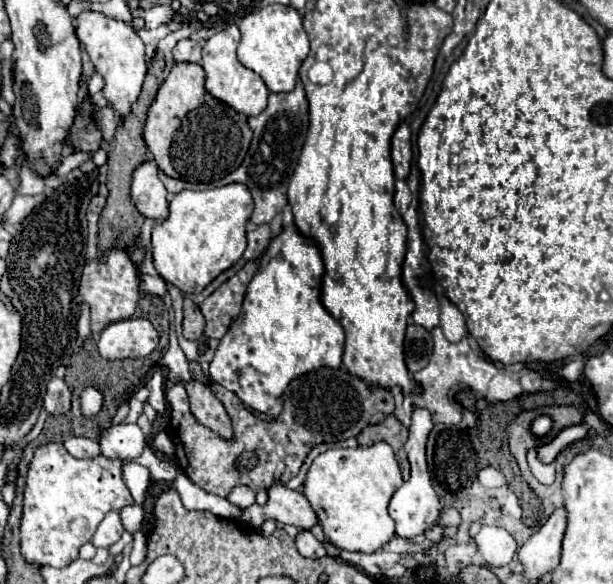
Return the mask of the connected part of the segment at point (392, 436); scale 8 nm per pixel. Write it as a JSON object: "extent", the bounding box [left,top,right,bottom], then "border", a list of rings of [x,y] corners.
{"extent":[358,414,410,480],"border":[[[392,414],[392,416],[386,416],[384,422],[374,424],[372,428],[364,428],[364,432],[360,432],[360,436],[358,436],[358,444],[370,446],[370,444],[380,442],[380,440],[388,442],[392,446],[396,458],[398,458],[404,480],[408,480],[410,478],[410,464],[408,464],[408,458],[404,452],[406,438],[408,438],[408,428]]]}

